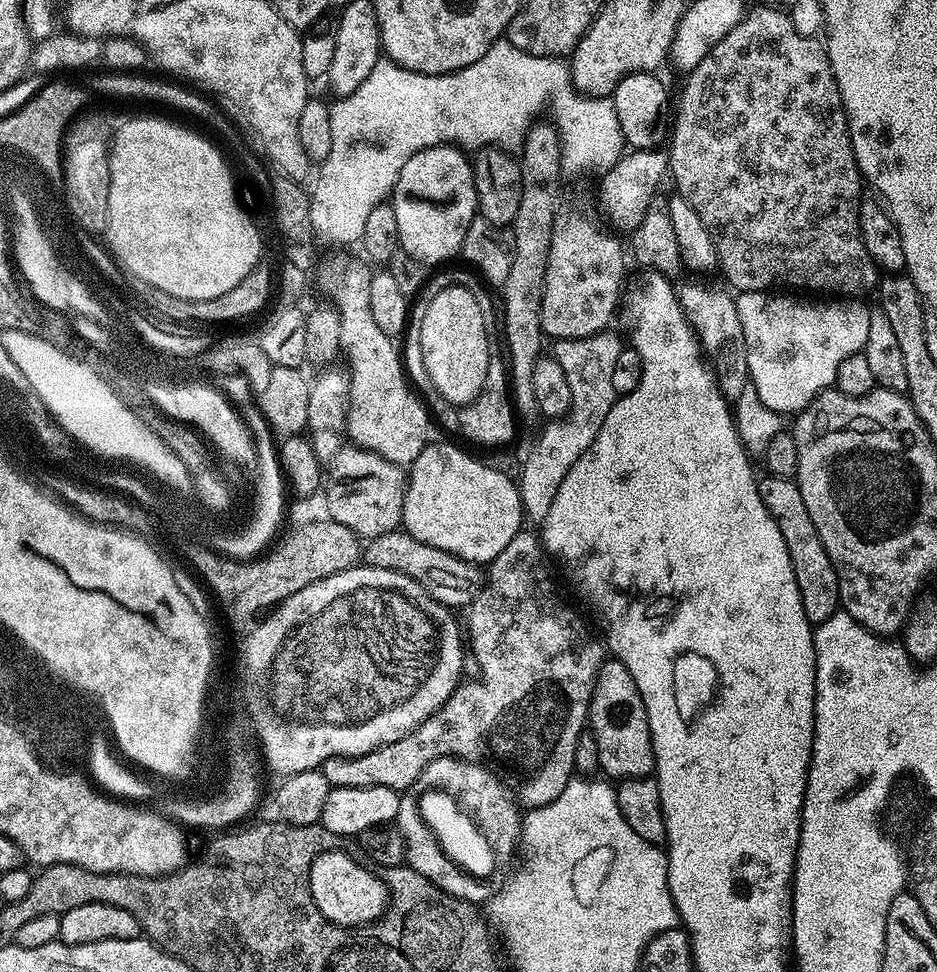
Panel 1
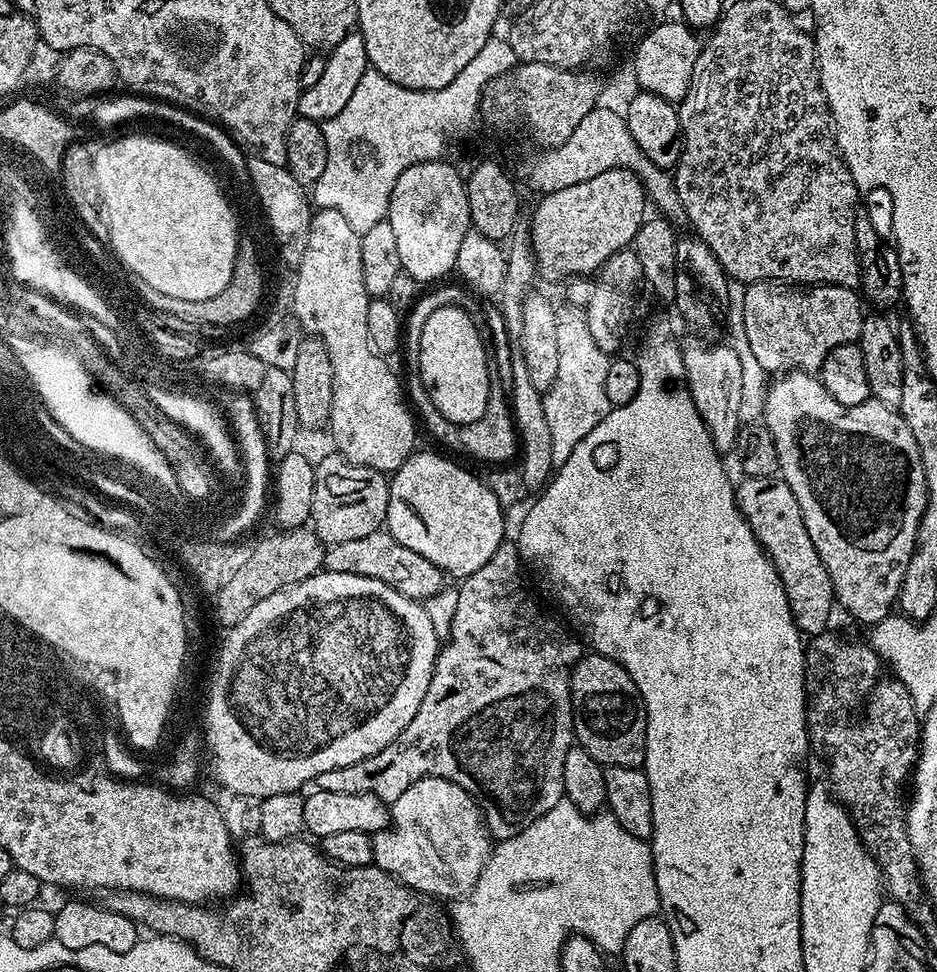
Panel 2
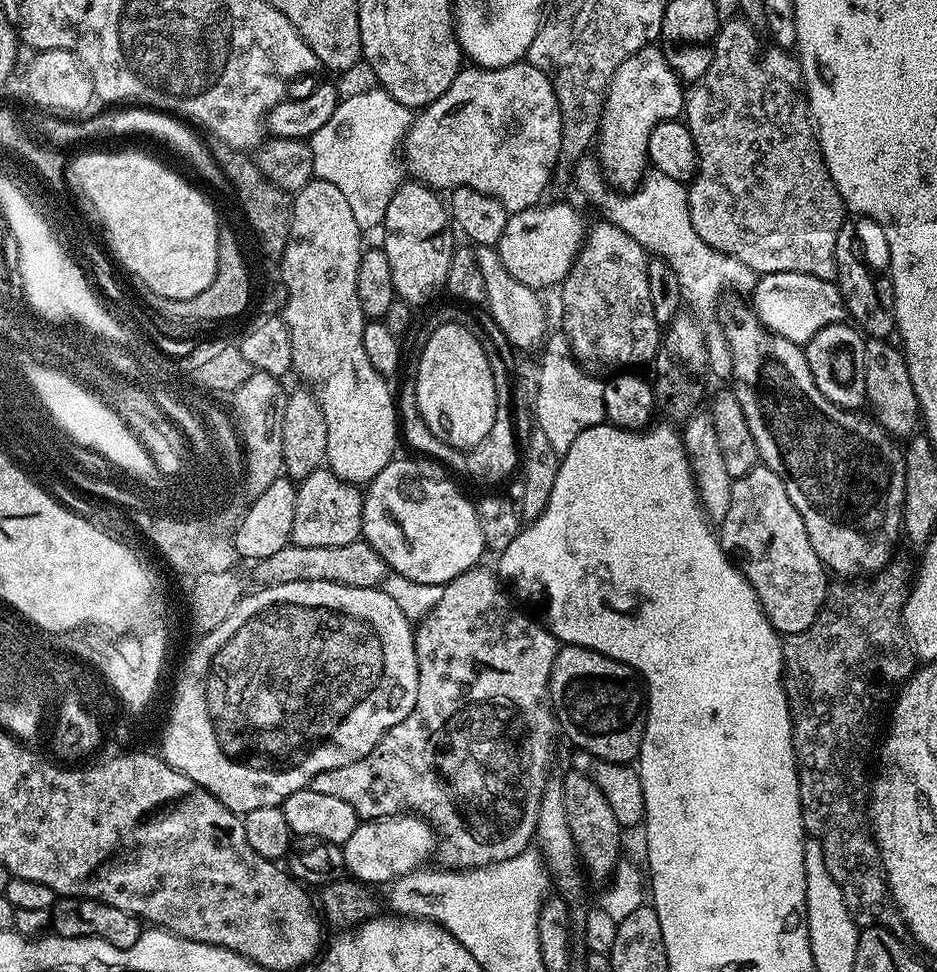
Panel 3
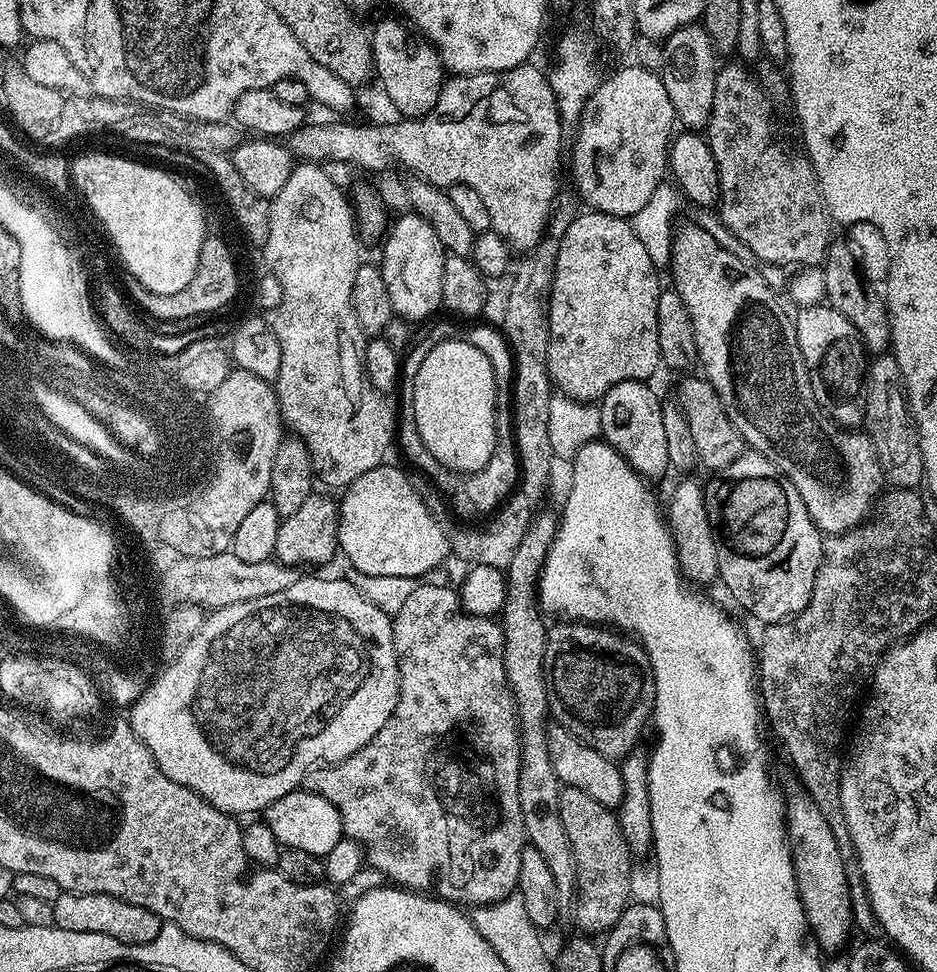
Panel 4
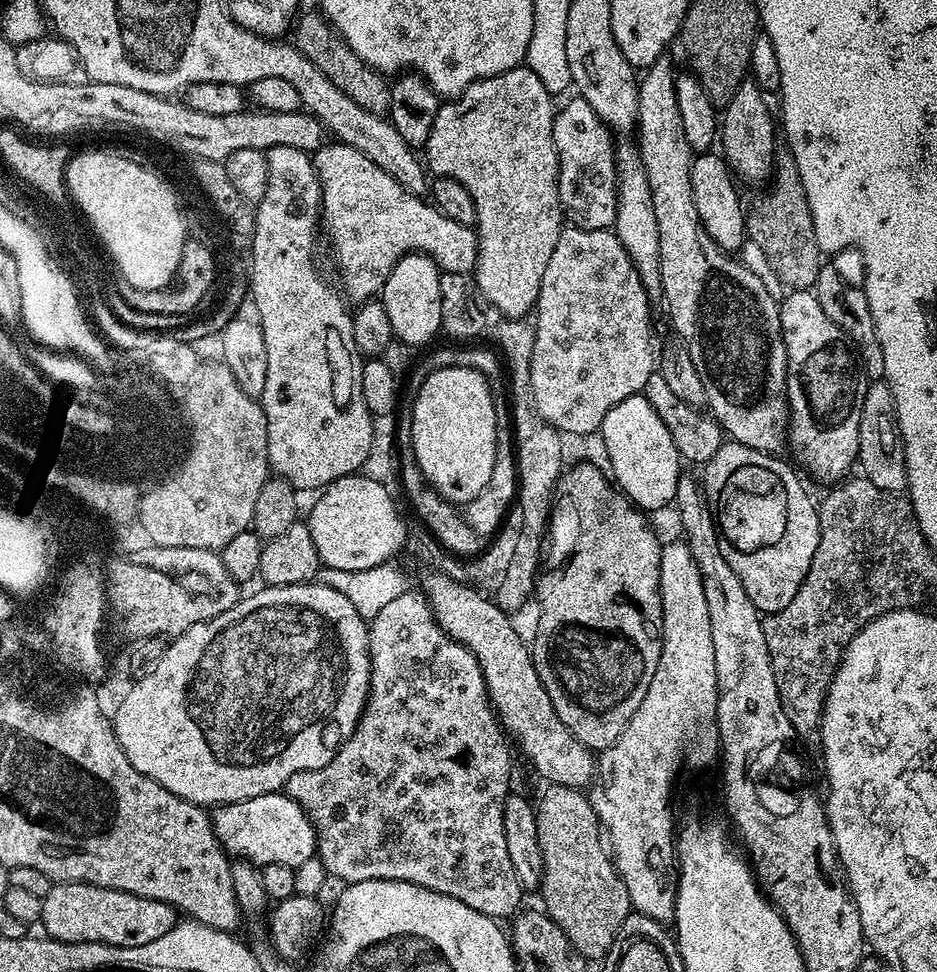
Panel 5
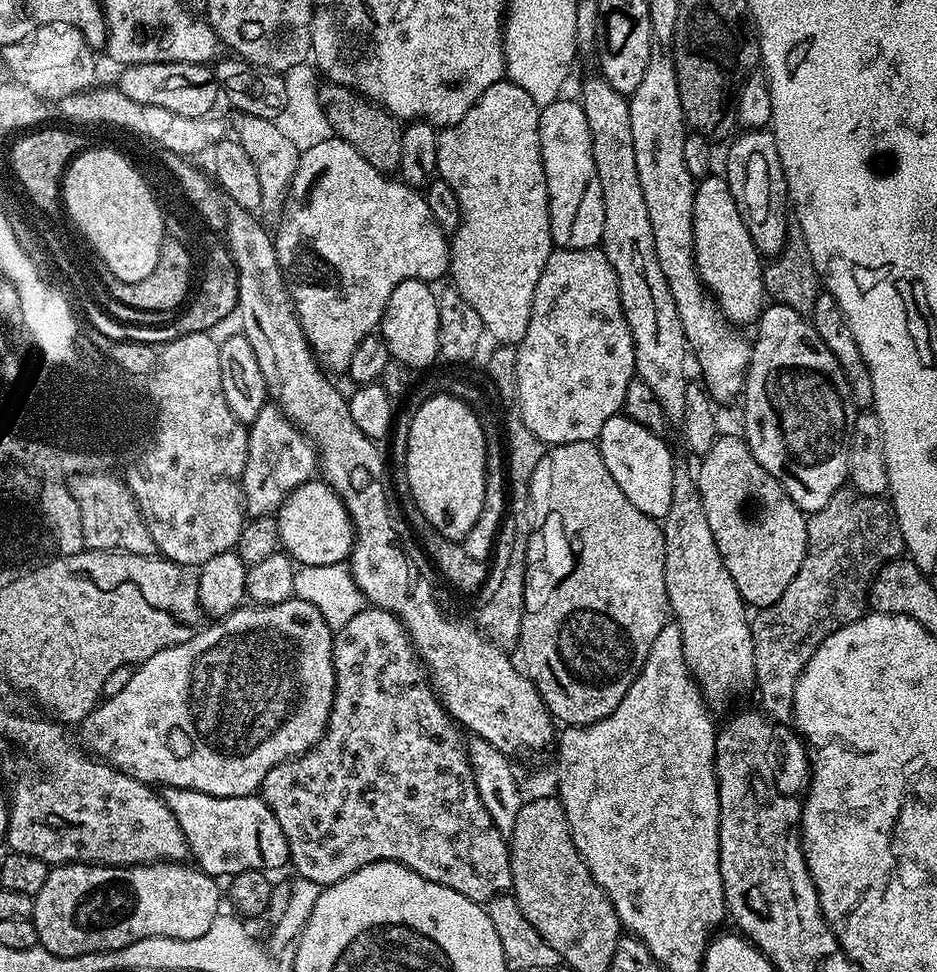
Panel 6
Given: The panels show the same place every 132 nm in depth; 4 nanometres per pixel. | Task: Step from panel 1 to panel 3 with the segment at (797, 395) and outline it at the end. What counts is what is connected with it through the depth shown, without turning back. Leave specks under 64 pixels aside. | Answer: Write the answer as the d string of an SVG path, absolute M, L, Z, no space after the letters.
M765 272L755 281L755 288L756 293L750 304L761 324L774 334L801 346L807 346L818 330L841 323L846 316L844 296L840 293L840 287L830 280L810 274Z

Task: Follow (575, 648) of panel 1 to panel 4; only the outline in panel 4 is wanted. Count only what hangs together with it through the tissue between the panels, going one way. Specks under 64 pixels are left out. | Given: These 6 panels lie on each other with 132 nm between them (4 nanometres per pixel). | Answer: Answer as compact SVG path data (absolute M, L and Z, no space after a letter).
M420 582L417 583L414 594L410 594L410 598L406 598L406 603L402 606L402 610L398 610L398 614L392 617L392 633L394 634L396 661L400 667L400 697L394 706L394 714L390 714L386 726L382 726L382 730L378 730L378 734L374 734L374 738L370 738L370 742L366 746L362 746L360 752L355 752L353 756L341 760L339 764L313 768L312 771L305 776L303 787L309 792L326 798L326 802L330 802L334 805L342 818L345 837L360 844L360 847L364 850L367 867L378 869L387 881L393 882L395 885L413 892L431 894L457 906L465 906L464 904L468 904L467 906L479 906L481 904L493 904L499 900L504 900L507 896L511 896L517 891L516 883L518 882L518 870L522 866L522 850L526 846L526 837L524 835L524 819L522 818L522 802L518 794L518 782L520 781L520 719L516 713L516 700L512 697L512 687L508 685L506 666L504 665L503 627L491 616L475 616L466 611L465 608L460 605L460 593L455 587L430 586L427 582Z

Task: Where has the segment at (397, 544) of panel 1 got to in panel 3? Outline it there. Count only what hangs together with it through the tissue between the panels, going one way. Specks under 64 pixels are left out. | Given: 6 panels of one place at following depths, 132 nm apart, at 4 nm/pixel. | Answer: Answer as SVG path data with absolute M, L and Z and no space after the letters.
M358 539L346 542L346 546L298 546L289 543L278 554L270 554L270 558L255 561L256 576L261 585L285 584L286 582L334 582L342 586L355 588L380 588L384 579L390 574L388 563L378 554L378 550L368 545L365 540Z

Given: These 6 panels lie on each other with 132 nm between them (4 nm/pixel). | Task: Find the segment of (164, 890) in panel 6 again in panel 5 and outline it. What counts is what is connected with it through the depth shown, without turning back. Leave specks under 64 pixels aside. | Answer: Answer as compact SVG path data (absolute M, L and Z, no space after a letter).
M53 883L50 891L42 898L42 914L40 924L47 935L54 940L67 944L86 942L87 944L109 944L119 948L146 946L146 942L154 942L154 938L162 938L178 923L178 913L172 905L158 902L150 898L142 898L138 894L126 894L122 890L110 890L93 884L61 884Z

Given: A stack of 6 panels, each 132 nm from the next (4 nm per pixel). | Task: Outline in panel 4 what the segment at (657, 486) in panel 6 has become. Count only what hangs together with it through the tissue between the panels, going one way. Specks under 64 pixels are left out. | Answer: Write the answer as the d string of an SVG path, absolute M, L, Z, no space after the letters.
M643 380L618 382L599 401L602 414L601 437L619 456L626 458L628 465L645 478L660 476L670 468L666 452L666 429L662 426L661 397L656 397L651 383Z

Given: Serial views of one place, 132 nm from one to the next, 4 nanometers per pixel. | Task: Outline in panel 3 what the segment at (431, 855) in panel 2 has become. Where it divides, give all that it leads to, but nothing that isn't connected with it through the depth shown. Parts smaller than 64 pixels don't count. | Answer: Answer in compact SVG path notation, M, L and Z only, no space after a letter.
M416 814L384 816L381 820L365 820L346 838L342 846L347 875L361 884L383 886L402 874L410 874L425 863L428 855L433 855L438 837L431 824Z

